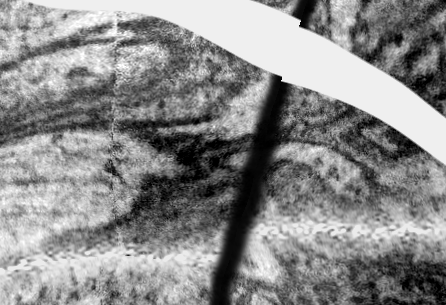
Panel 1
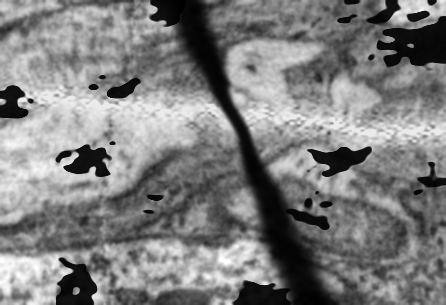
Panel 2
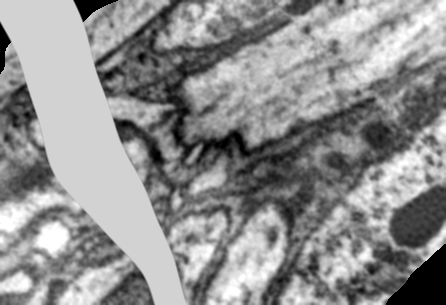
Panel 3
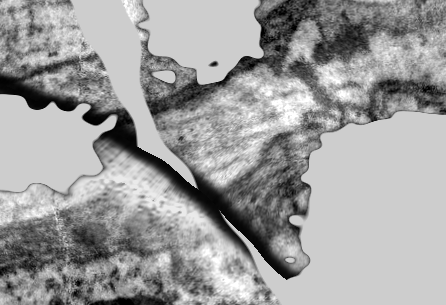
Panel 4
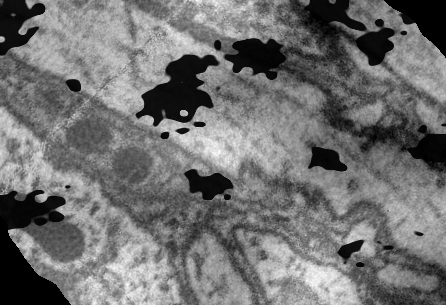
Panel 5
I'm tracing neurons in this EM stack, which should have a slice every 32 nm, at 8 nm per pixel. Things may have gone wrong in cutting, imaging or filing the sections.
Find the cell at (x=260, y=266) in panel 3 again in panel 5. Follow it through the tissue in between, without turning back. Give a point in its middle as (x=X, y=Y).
(x=226, y=302)

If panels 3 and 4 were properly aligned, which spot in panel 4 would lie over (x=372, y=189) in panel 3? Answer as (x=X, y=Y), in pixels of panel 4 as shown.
(x=142, y=262)

